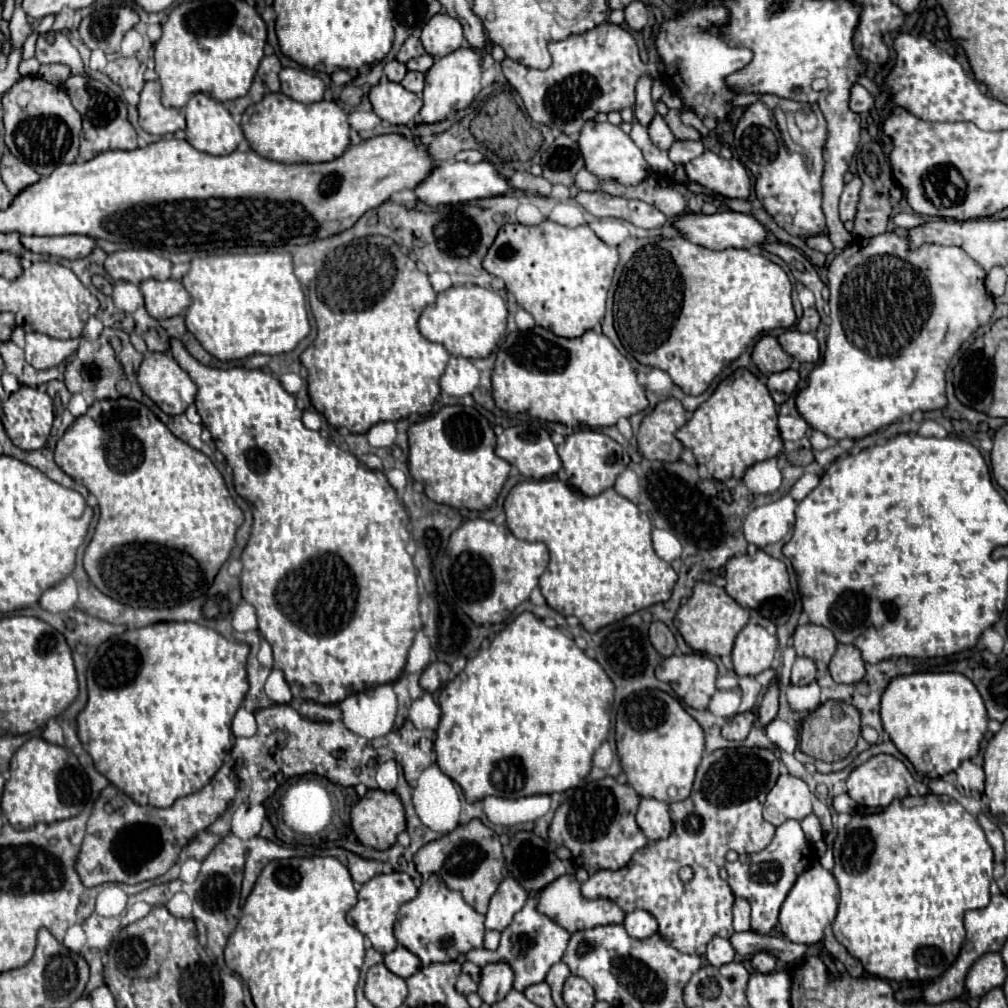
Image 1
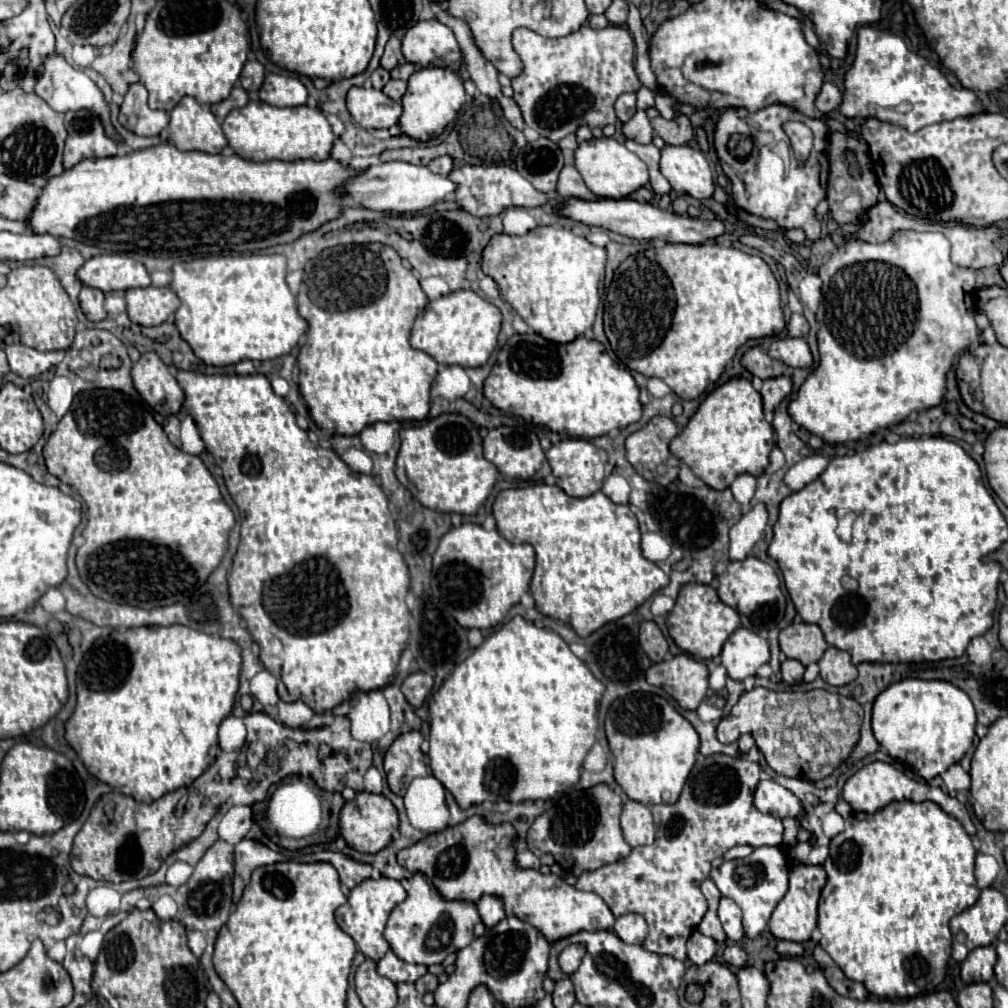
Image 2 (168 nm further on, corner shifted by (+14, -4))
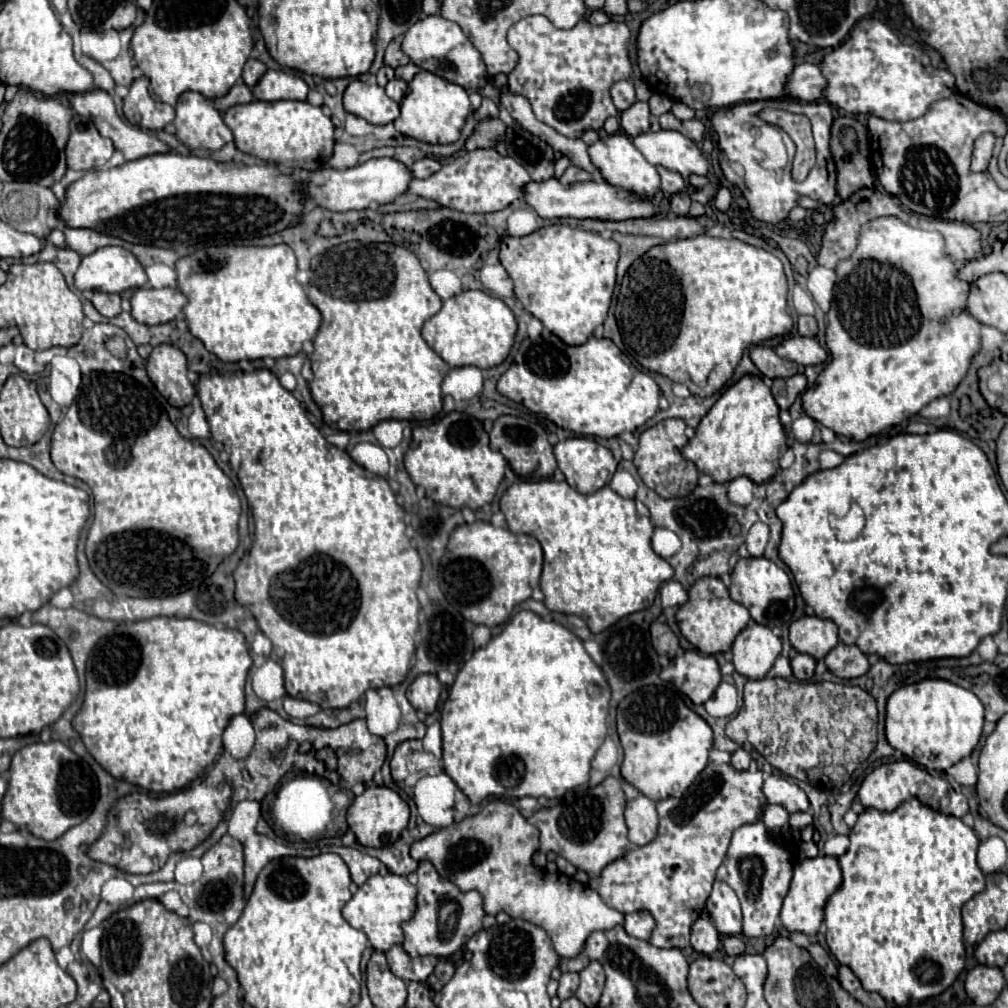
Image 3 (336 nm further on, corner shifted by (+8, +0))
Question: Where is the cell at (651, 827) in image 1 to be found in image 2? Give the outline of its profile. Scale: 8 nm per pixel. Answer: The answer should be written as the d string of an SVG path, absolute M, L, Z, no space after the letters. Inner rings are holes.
M629 800L623 806L621 814L621 830L625 840L631 846L643 846L643 844L653 844L655 840L655 824L649 806Z

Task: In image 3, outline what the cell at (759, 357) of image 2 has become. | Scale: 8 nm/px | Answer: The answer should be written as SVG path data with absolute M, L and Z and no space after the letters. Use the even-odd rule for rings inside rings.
M755 346L751 350L751 360L769 378L791 378L799 372L799 366L795 362L783 360L771 348L765 346Z

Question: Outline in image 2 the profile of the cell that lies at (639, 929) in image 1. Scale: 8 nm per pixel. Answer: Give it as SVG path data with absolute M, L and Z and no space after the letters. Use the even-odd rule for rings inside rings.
M623 914L615 920L613 932L627 944L643 944L647 936L647 922L639 914Z

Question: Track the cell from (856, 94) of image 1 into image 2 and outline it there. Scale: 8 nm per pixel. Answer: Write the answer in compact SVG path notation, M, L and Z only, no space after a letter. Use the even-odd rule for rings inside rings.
M825 82L821 94L817 96L817 108L823 114L829 114L829 112L833 112L833 110L837 110L841 106L841 100L843 100L841 88L837 88L833 82Z

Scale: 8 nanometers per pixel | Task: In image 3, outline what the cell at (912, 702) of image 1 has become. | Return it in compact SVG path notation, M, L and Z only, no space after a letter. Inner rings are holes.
M923 680L909 684L891 694L887 700L885 720L887 740L895 750L915 758L915 750L923 756L917 758L927 770L945 772L959 760L967 758L979 744L983 732L983 704L971 692L949 680Z

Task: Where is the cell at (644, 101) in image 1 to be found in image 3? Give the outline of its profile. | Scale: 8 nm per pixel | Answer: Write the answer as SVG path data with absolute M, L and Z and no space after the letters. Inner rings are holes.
M619 80L611 86L611 98L613 98L613 104L619 112L623 112L625 108L629 108L637 98L635 98L635 88L631 82L627 80Z

